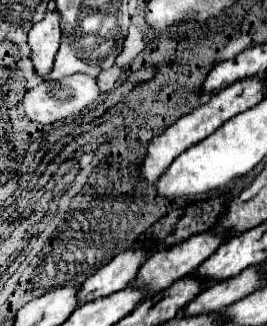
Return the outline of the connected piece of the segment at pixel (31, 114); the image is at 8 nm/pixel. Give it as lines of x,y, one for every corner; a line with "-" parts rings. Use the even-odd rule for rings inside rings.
71,75
61,81
43,81
35,89
27,91
23,105
25,105
25,113
31,121
37,121
41,125
49,125
49,123
57,123
67,117
79,117
99,95
101,95
101,91
99,91
97,81
93,77

